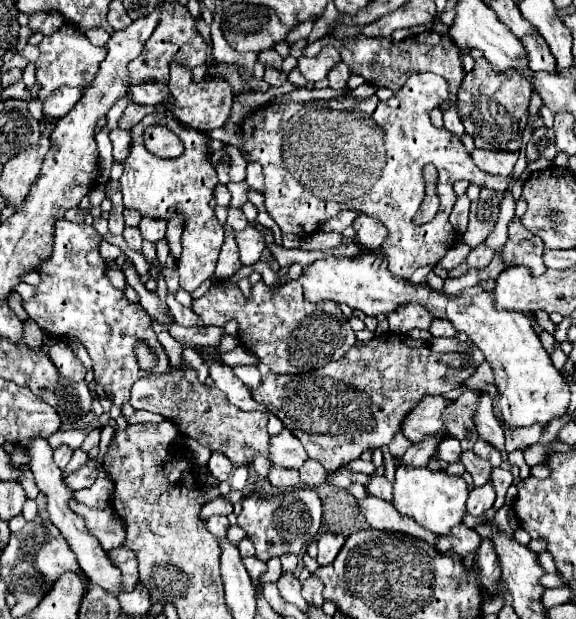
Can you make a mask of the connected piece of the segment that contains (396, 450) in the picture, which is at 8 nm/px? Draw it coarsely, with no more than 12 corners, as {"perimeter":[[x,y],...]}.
{"perimeter":[[398,432],[388,448],[394,458],[406,452],[408,442],[402,432]]}

